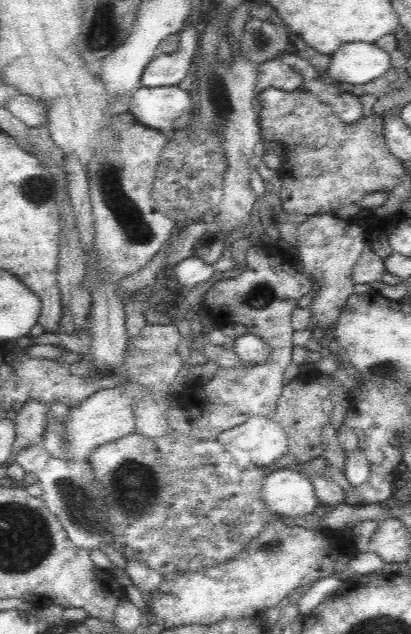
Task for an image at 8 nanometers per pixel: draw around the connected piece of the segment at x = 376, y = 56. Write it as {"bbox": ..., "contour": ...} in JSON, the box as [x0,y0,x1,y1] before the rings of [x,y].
{"bbox":[325,42,391,85],"contour":[[[351,42],[339,47],[331,55],[329,69],[325,75],[329,75],[331,81],[343,81],[343,83],[355,83],[363,85],[378,77],[381,77],[391,66],[391,56],[374,43]]]}

